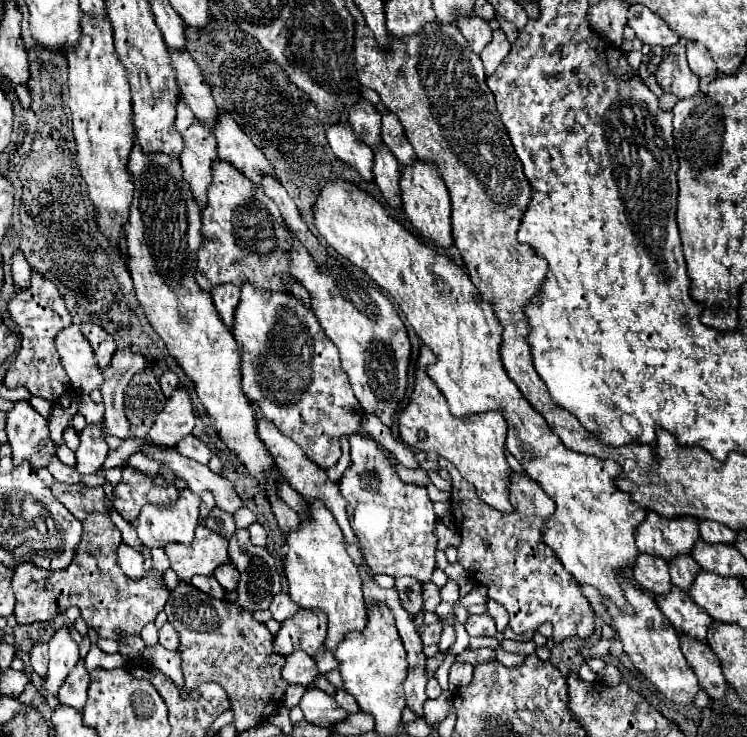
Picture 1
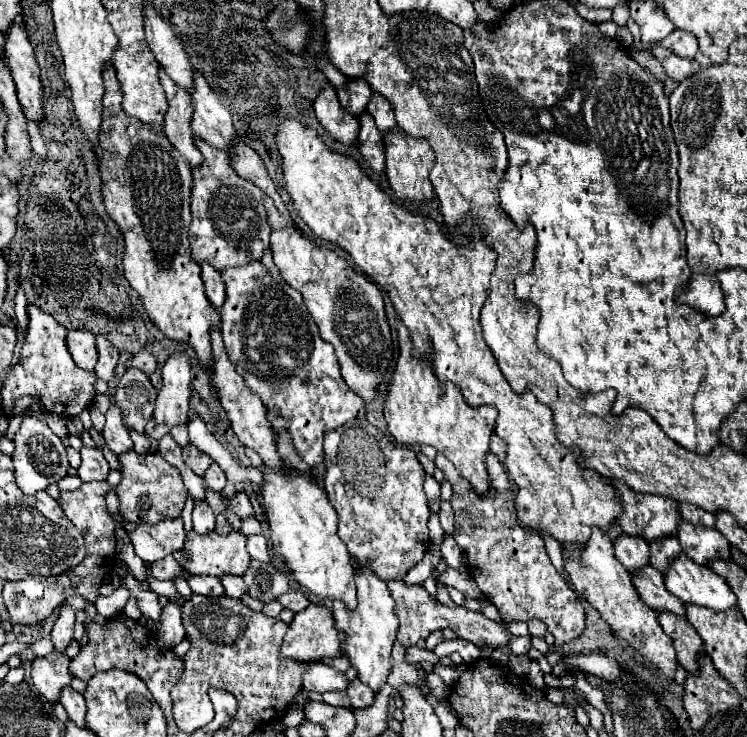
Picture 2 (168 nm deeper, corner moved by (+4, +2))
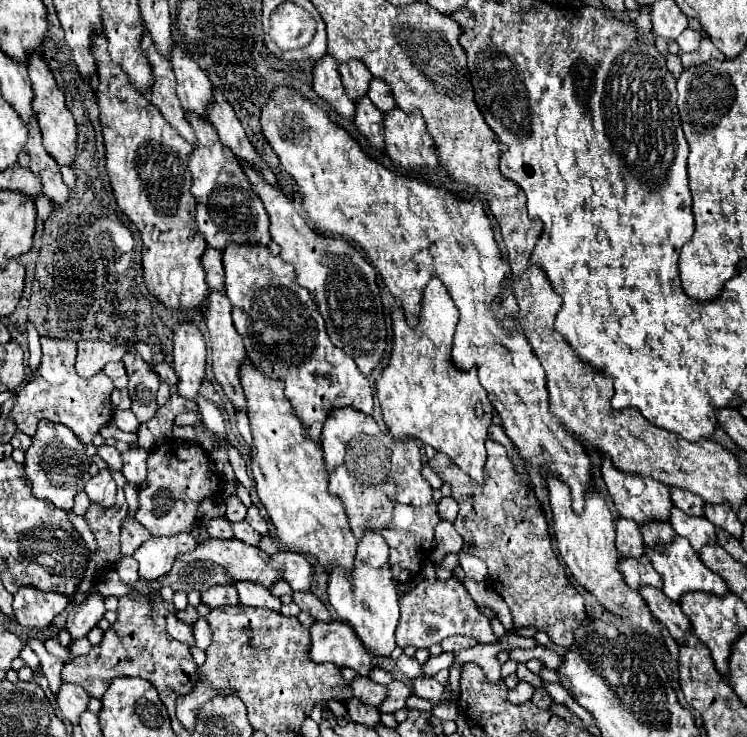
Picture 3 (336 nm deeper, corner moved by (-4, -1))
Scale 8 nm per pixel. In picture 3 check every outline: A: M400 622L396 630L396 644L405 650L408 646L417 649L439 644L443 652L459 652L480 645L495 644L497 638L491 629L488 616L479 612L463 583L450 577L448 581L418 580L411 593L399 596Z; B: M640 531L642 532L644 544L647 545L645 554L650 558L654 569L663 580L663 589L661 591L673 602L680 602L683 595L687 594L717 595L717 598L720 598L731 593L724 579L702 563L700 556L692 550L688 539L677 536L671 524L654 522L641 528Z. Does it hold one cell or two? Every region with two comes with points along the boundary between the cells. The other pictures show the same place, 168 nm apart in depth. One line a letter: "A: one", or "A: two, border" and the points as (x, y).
A: two, border (477, 643), (471, 637), (465, 635), (450, 635), (439, 644)
B: two, border (676, 535), (670, 543), (647, 546)

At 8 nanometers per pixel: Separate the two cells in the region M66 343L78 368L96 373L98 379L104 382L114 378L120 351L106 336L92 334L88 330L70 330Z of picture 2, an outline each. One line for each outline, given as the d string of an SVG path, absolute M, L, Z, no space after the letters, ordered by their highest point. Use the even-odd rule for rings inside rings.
M70 330L67 332L67 348L74 364L84 371L94 373L98 360L95 334L88 330Z
M95 335L95 338L99 357L94 365L94 373L99 380L110 382L115 376L114 369L118 364L120 351L111 344L106 336Z

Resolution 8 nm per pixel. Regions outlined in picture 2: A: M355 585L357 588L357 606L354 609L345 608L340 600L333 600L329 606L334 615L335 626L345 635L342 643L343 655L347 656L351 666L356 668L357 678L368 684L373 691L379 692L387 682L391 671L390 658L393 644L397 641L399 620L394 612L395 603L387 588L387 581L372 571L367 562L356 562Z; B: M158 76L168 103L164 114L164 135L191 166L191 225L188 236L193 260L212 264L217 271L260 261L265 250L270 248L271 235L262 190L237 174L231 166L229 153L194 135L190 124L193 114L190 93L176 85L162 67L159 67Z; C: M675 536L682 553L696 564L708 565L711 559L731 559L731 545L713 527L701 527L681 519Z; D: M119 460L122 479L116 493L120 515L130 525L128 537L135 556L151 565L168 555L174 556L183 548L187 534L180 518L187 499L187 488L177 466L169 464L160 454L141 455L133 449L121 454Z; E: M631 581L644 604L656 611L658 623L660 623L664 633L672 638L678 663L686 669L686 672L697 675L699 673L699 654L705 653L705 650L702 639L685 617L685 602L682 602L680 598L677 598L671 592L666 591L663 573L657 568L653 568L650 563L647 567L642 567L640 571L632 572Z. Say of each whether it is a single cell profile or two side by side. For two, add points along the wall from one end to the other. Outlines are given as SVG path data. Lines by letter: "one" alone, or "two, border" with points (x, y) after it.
A: one
B: two, border (194, 135), (192, 137), (194, 145), (201, 154), (202, 160), (191, 169)
C: one
D: two, border (179, 517), (166, 518), (154, 524), (140, 523), (130, 526)
E: two, border (656, 611), (667, 610), (684, 616)

